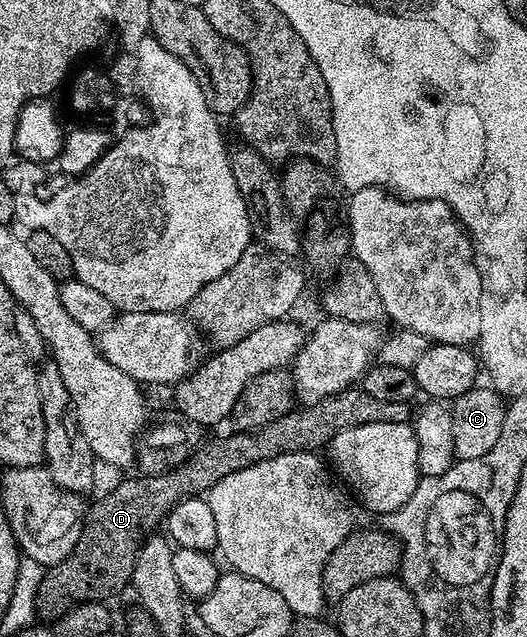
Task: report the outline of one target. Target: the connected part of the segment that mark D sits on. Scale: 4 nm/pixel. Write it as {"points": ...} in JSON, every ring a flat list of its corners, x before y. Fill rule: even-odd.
{"points":[[353,385,346,391,339,391,317,403,297,406,286,417,278,417,278,421,270,421,270,425,262,425,256,431,236,431,232,435,224,435,221,439,212,439,201,442,192,455,181,467,170,469,161,475,137,474,136,479,124,479,113,491,108,491,96,504,87,508,84,517,84,528,78,537,78,545,58,565,47,568,44,572,42,585,38,585,36,598,36,613,41,620,51,621,74,607,84,603,99,603,108,601,111,595,119,593,123,587,127,588,132,582,134,561,138,557,138,549,145,538,157,530,156,527,167,520,168,514,173,511,183,499,203,496,222,477,230,473,238,473,238,469,246,469,258,461,266,461,270,457,278,457,295,451,319,452,319,447,327,448,332,438,342,429,354,429,358,425,378,425,379,423,407,423,410,419,409,404,398,401,381,401,370,397,359,386]]}

